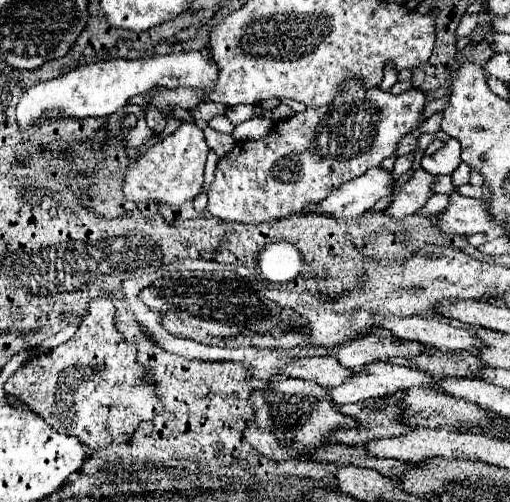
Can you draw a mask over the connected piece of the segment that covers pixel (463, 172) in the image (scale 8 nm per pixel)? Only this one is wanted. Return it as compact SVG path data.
M460 162L460 166L458 166L458 168L454 170L454 174L452 174L452 182L454 182L454 186L458 186L458 184L466 184L468 178L470 178L470 166L468 166L466 162Z

